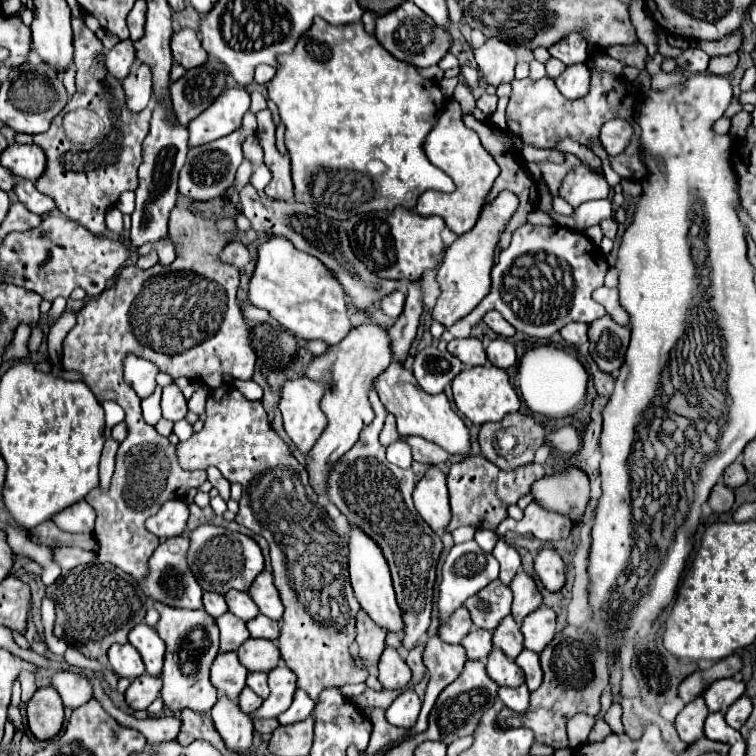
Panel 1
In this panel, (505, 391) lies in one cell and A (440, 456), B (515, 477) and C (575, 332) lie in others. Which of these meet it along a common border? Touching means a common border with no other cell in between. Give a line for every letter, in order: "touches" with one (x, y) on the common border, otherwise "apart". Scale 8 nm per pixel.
A: apart
B: apart
C: apart

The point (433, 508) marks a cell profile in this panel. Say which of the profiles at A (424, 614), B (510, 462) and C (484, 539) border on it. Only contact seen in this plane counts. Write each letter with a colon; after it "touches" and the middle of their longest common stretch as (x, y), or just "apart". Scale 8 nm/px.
A: touches (419, 513)
B: apart
C: apart

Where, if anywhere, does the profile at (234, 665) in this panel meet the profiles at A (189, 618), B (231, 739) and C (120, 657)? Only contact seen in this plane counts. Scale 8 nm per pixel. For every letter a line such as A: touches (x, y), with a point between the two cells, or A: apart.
A: touches (209, 674)
B: touches (227, 696)
C: apart

